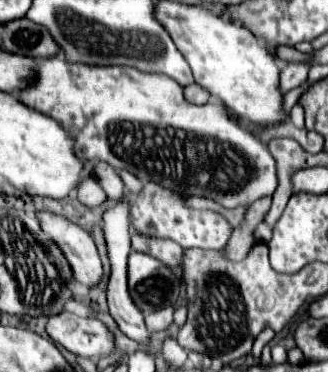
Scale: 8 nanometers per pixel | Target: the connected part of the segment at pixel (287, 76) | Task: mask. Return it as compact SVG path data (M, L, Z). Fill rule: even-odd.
M288 63L282 71L280 71L280 91L286 93L294 87L300 87L304 83L308 75L308 67L302 63Z

